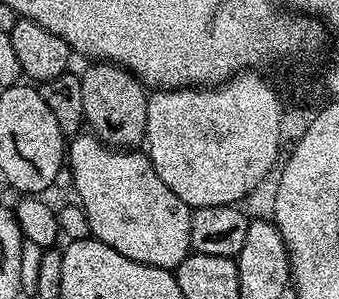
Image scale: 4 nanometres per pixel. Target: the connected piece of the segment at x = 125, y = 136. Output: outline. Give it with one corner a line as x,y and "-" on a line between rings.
91,62
86,66
88,68
79,76
81,91
85,93
83,119
86,127
110,148
131,150
142,145
145,140
148,89
129,69
119,64

